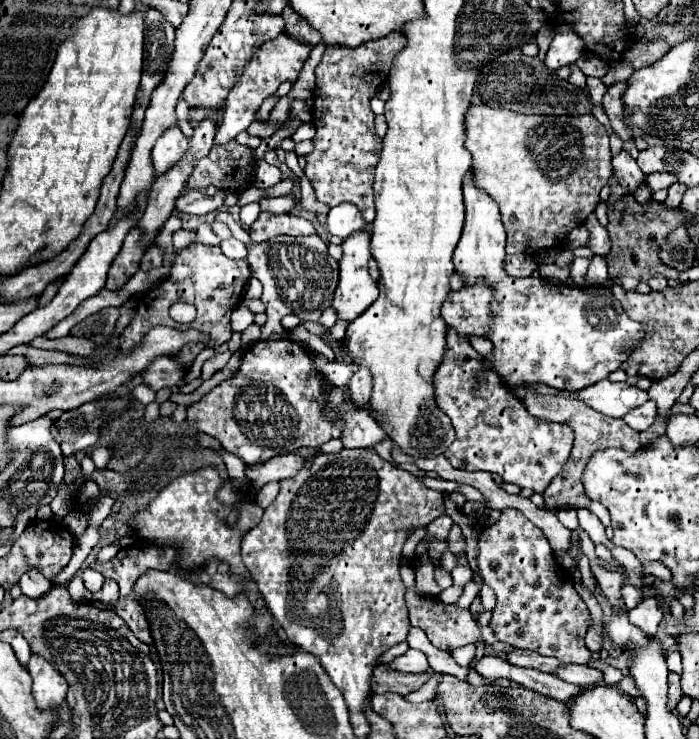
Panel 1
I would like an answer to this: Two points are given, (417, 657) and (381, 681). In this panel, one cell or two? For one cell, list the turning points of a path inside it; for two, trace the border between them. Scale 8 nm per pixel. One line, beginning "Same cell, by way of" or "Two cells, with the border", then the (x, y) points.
Two cells, with the border (389, 664), (393, 669), (399, 670), (403, 673), (417, 674), (431, 671)

